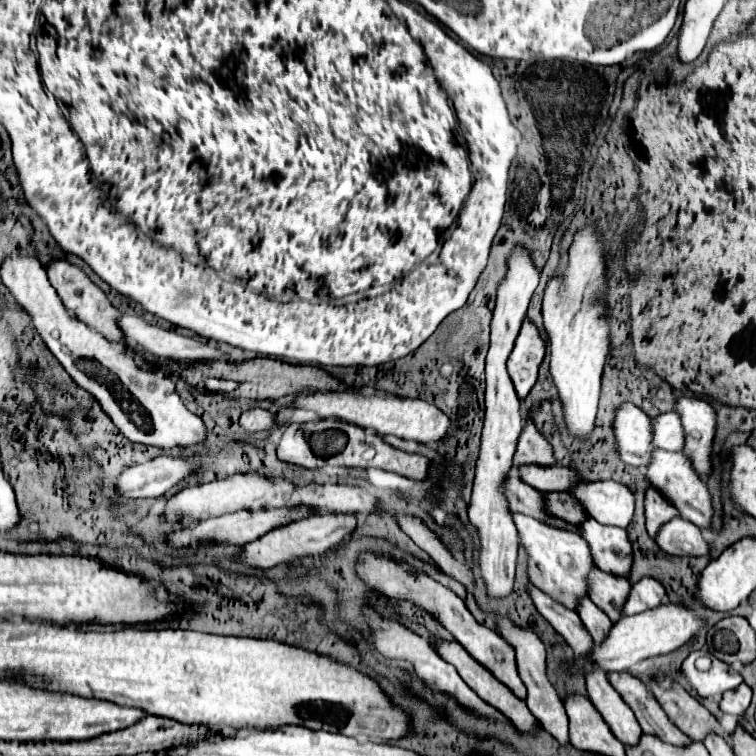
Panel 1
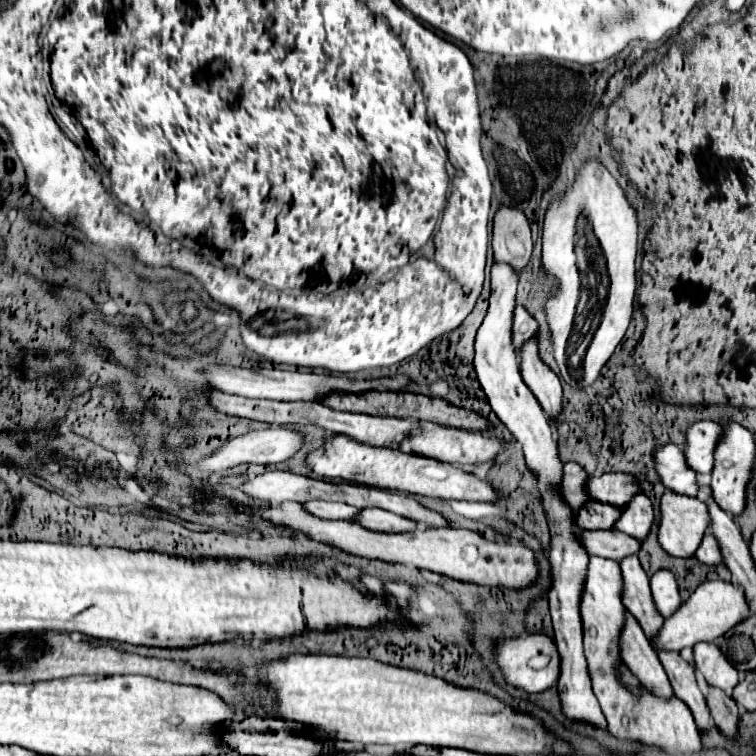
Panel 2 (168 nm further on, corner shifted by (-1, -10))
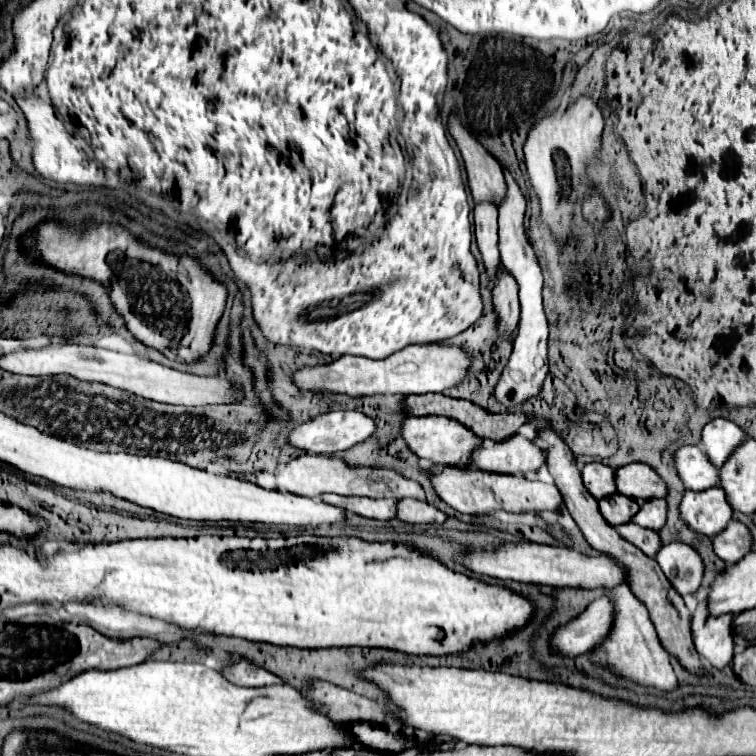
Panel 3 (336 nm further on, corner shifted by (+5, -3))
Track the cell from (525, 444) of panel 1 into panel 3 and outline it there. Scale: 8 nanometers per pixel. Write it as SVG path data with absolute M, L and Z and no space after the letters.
M599 462L585 464L583 482L585 482L585 488L589 488L589 494L595 500L601 500L605 496L613 496L617 492L615 470L605 466L605 464L599 464Z

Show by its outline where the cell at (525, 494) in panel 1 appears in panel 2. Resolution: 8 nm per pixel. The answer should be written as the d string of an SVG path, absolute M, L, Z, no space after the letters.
M607 529L607 531L577 531L575 539L585 547L589 555L607 557L607 559L621 559L623 555L637 553L641 541L623 535L621 531Z

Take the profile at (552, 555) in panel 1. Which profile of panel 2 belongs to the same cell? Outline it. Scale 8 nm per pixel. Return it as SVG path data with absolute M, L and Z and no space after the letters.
M595 555L589 557L579 611L581 611L583 637L585 637L583 639L585 657L593 679L593 691L601 703L601 711L607 719L609 731L613 737L621 741L637 741L647 747L661 749L669 755L697 753L703 749L701 737L695 727L693 715L683 701L675 697L675 703L663 703L663 699L655 699L655 695L651 695L647 689L643 689L641 695L635 695L617 681L615 675L615 659L619 659L617 641L625 615L625 607L619 601L619 583L623 583L623 579L619 579L619 565L613 559L595 557Z

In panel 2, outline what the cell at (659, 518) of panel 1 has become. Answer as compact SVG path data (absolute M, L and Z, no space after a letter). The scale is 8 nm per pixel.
M665 491L661 497L659 545L667 555L691 557L707 531L707 507L695 497Z

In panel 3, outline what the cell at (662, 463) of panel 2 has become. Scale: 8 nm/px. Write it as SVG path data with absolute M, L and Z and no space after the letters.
M683 446L675 456L679 478L689 490L719 486L719 468L715 468L699 446Z

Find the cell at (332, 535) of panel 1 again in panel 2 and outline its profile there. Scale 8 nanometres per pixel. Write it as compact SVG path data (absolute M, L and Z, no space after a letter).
M383 509L359 511L359 515L353 519L353 523L365 527L367 531L375 531L375 533L405 533L405 531L413 531L417 527L415 523L411 523L403 517L391 515Z

